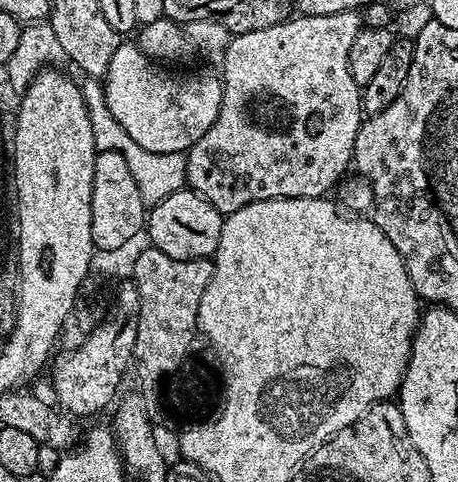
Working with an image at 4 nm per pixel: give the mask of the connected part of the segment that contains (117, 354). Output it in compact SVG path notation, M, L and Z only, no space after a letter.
M126 318L123 329L100 326L85 338L86 341L83 339L74 346L79 348L64 353L54 368L54 392L59 400L57 403L74 418L94 416L115 403L119 395L118 387L122 384L122 375L126 368L128 372L134 359L136 323L133 319Z

